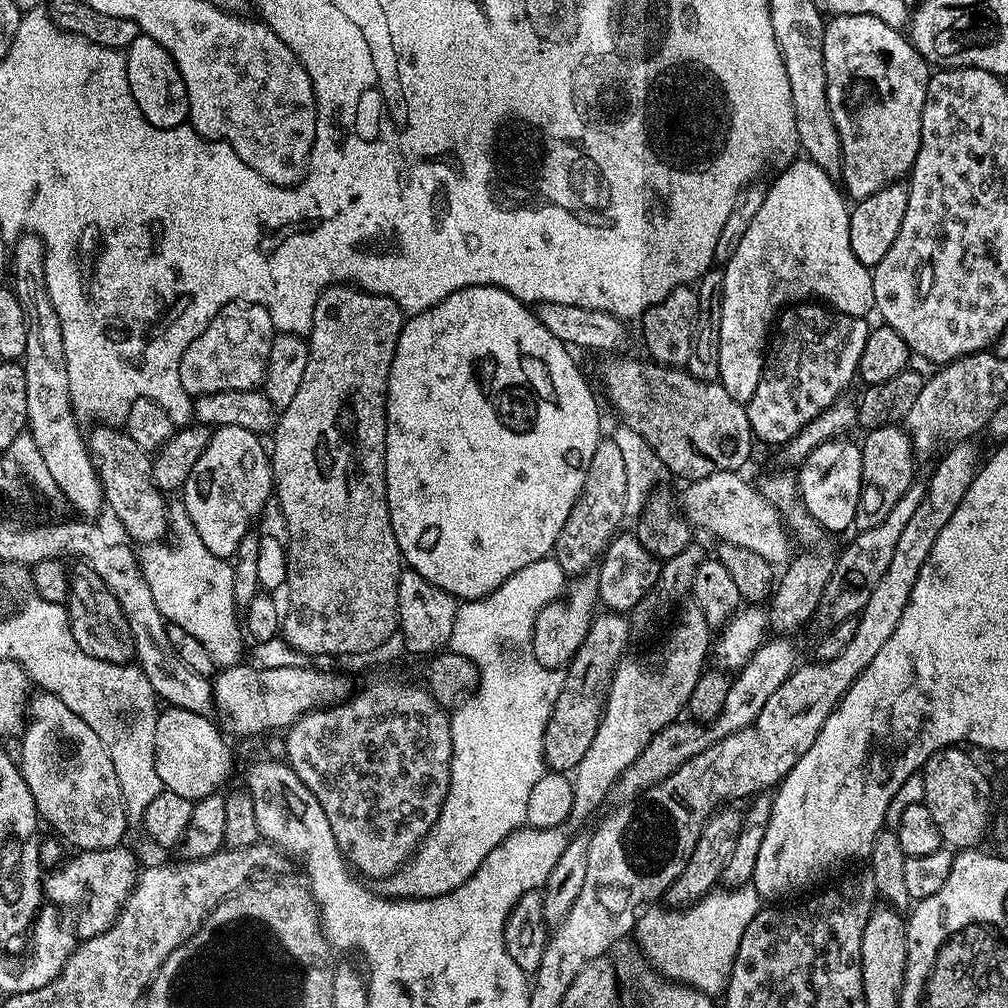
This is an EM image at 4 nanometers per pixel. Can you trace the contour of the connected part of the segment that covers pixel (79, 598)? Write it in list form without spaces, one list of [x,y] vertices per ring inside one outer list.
[[[80,566],[77,572],[71,573],[66,607],[74,642],[78,642],[78,646],[86,650],[90,658],[98,658],[111,664],[127,664],[135,657],[134,636],[127,625],[122,606],[92,568]]]

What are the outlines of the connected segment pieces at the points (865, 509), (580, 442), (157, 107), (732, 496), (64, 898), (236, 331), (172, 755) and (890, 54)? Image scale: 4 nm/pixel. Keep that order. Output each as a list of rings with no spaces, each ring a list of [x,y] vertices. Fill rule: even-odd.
[[[891,424],[885,428],[874,428],[865,436],[868,437],[860,444],[862,486],[855,523],[855,527],[861,532],[878,526],[878,522],[883,522],[886,514],[890,514],[890,509],[898,503],[898,498],[906,494],[914,479],[912,440],[903,427]]]
[[[475,284],[458,290],[442,298],[442,302],[434,307],[409,315],[404,321],[404,329],[400,331],[398,346],[394,350],[394,362],[390,366],[388,397],[384,407],[388,423],[384,439],[384,473],[390,522],[403,563],[422,574],[426,582],[434,582],[434,586],[449,592],[457,601],[488,596],[498,590],[510,574],[518,574],[522,566],[545,559],[556,547],[558,530],[562,530],[562,526],[566,526],[566,518],[570,518],[570,510],[584,485],[590,458],[594,458],[594,450],[602,439],[596,396],[570,353],[569,346],[546,330],[529,305],[493,284]]]
[[[142,34],[130,42],[124,61],[134,102],[142,110],[146,122],[159,128],[176,128],[188,120],[186,82],[182,82],[182,74],[166,49],[158,46],[154,38]]]
[[[739,471],[715,472],[706,478],[698,478],[687,485],[684,493],[679,493],[678,504],[685,520],[693,529],[709,532],[717,536],[717,541],[733,543],[754,550],[773,566],[787,565],[794,555],[793,537],[784,526],[784,519],[774,510],[768,497],[755,483],[747,484]]]
[[[126,847],[77,851],[76,856],[68,856],[43,877],[42,887],[49,905],[60,910],[76,908],[74,932],[80,940],[89,940],[109,928],[136,885],[136,856]]]
[[[243,302],[224,305],[202,330],[202,334],[186,346],[186,354],[182,354],[178,370],[182,390],[195,398],[211,392],[250,392],[259,389],[264,382],[273,335],[272,319],[262,306]]]
[[[168,706],[157,715],[154,726],[154,766],[160,771],[161,783],[167,791],[182,794],[182,798],[193,802],[201,800],[207,793],[217,791],[221,787],[219,784],[232,772],[232,748],[210,720],[202,713]]]
[[[870,14],[833,15],[824,25],[822,58],[826,66],[826,98],[842,142],[842,188],[853,201],[865,200],[888,184],[903,181],[911,173],[920,149],[929,61],[920,55],[901,29],[888,26]]]

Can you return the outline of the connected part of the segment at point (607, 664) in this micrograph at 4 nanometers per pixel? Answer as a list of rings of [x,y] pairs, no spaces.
[[[604,610],[593,619],[582,646],[578,646],[572,655],[564,672],[564,685],[558,694],[558,702],[554,702],[554,710],[550,714],[550,722],[546,722],[542,738],[544,762],[551,771],[571,774],[575,772],[578,762],[586,758],[586,750],[590,750],[590,742],[594,742],[594,734],[598,734],[602,697],[612,683],[616,667],[625,659],[628,638],[630,639],[629,617]]]

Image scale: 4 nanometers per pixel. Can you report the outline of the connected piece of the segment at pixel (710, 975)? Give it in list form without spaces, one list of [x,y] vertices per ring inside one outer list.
[[[751,886],[713,890],[695,904],[689,904],[683,910],[669,910],[667,907],[652,906],[637,919],[634,937],[640,943],[643,959],[661,977],[677,984],[685,984],[687,988],[697,988],[713,998],[719,997],[728,986],[728,979],[734,966],[734,958],[738,954],[738,946],[742,942],[742,934],[746,926],[756,917],[762,907],[762,901],[756,889]]]

